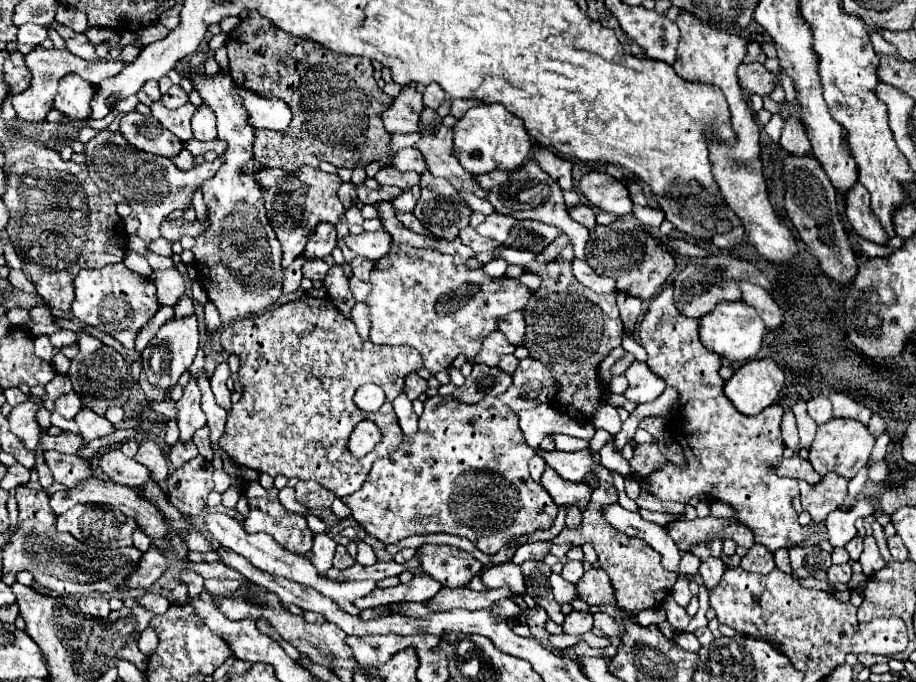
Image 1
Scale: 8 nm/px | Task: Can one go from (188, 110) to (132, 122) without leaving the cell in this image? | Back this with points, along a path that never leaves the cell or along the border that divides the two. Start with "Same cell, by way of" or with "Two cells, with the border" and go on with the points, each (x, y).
Two cells, with the border (152, 114), (165, 129), (169, 129), (182, 142)

